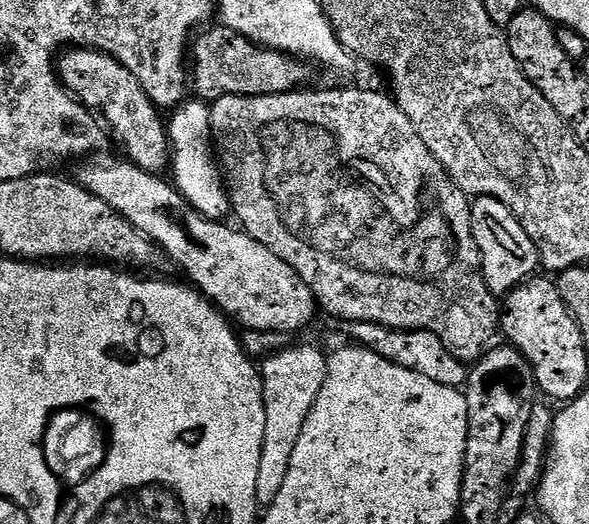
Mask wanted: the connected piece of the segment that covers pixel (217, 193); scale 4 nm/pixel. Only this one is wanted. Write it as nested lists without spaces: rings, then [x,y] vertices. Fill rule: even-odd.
[[[205,101],[186,102],[180,109],[168,116],[167,126],[172,150],[175,152],[175,186],[203,217],[218,221],[226,218],[231,211],[229,193],[218,156],[215,154],[213,126],[211,125],[210,104]]]

